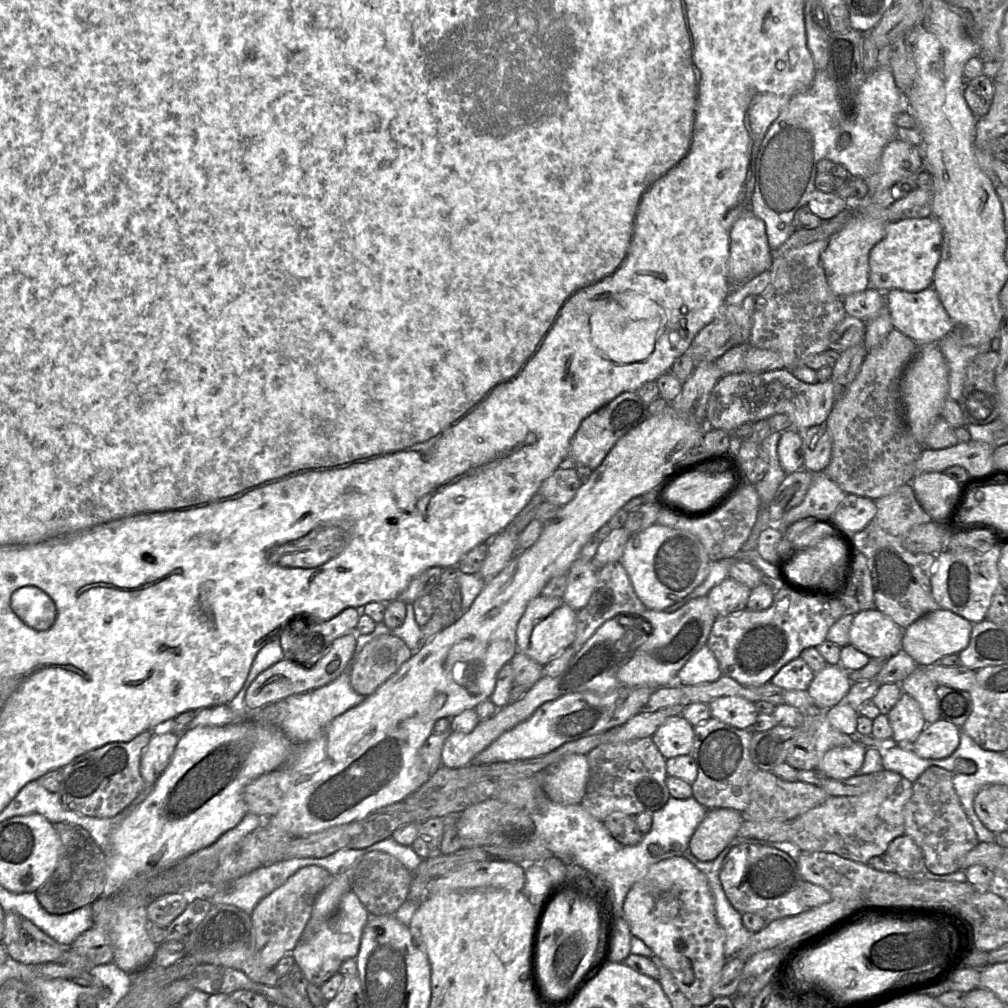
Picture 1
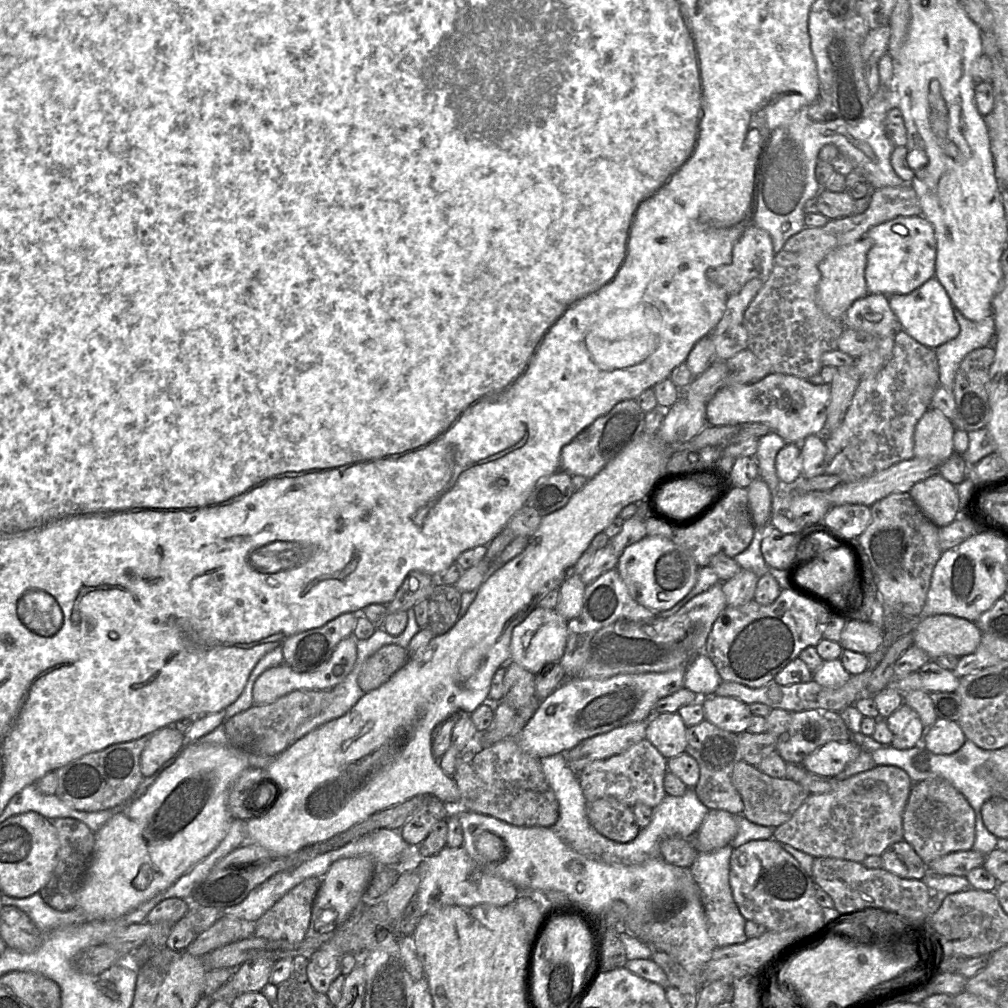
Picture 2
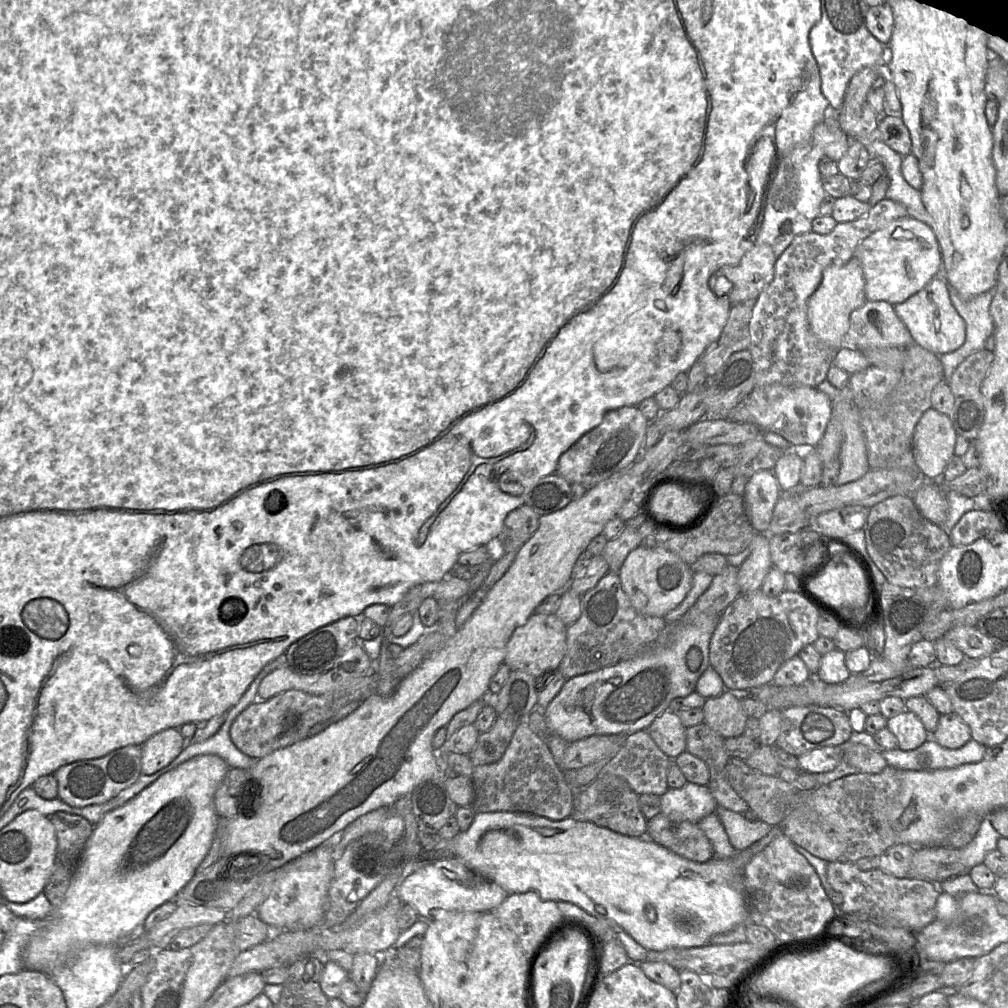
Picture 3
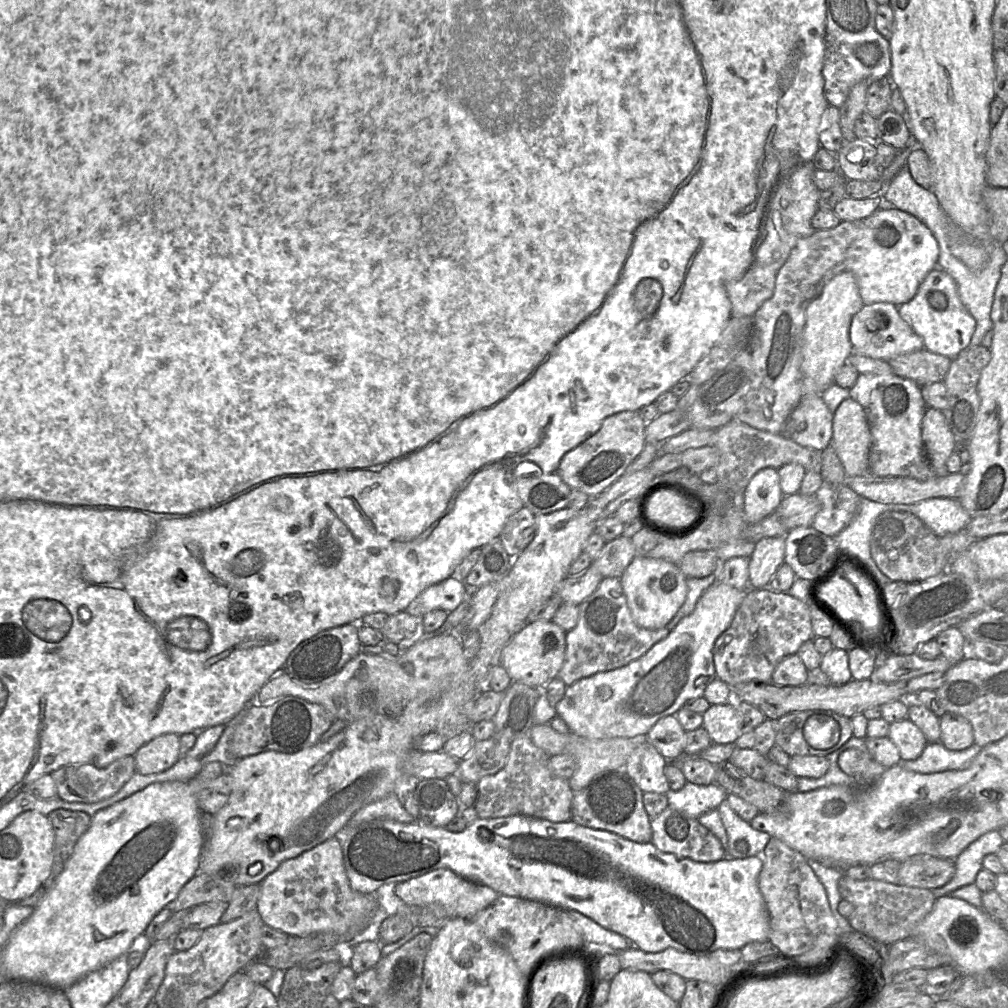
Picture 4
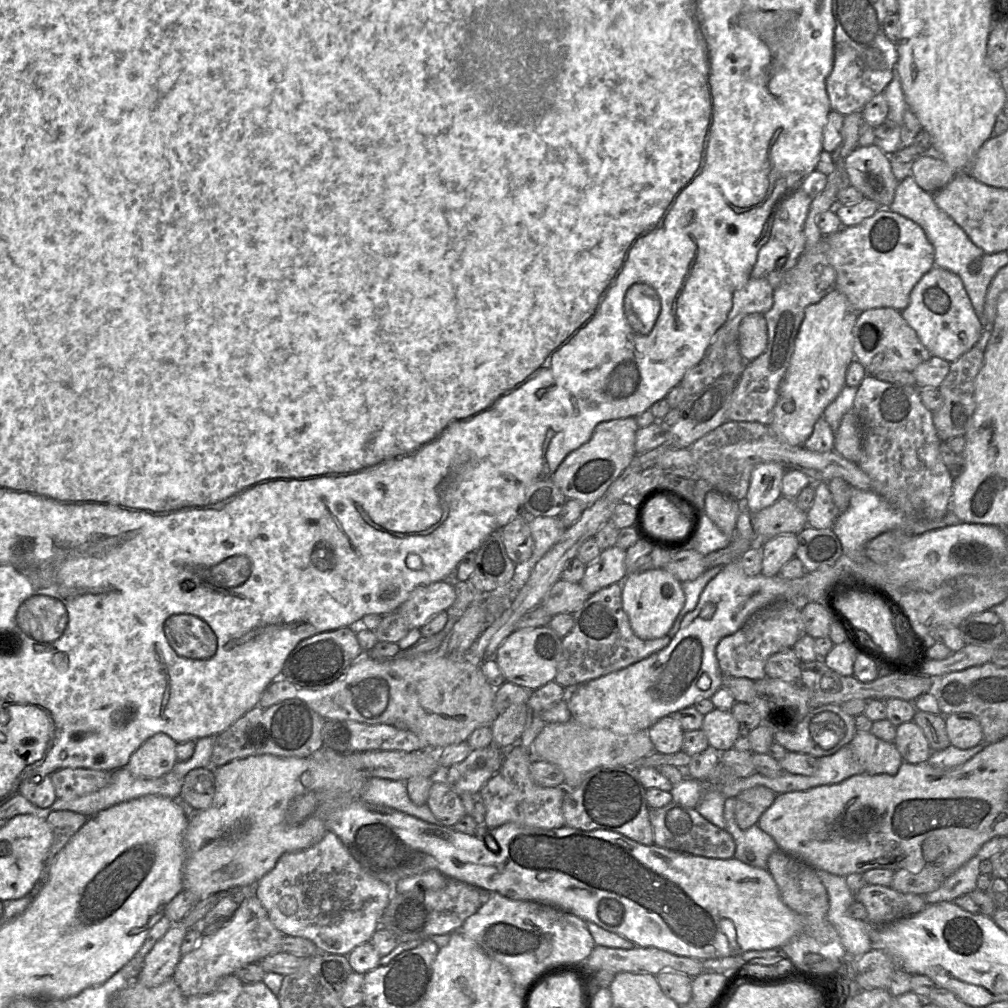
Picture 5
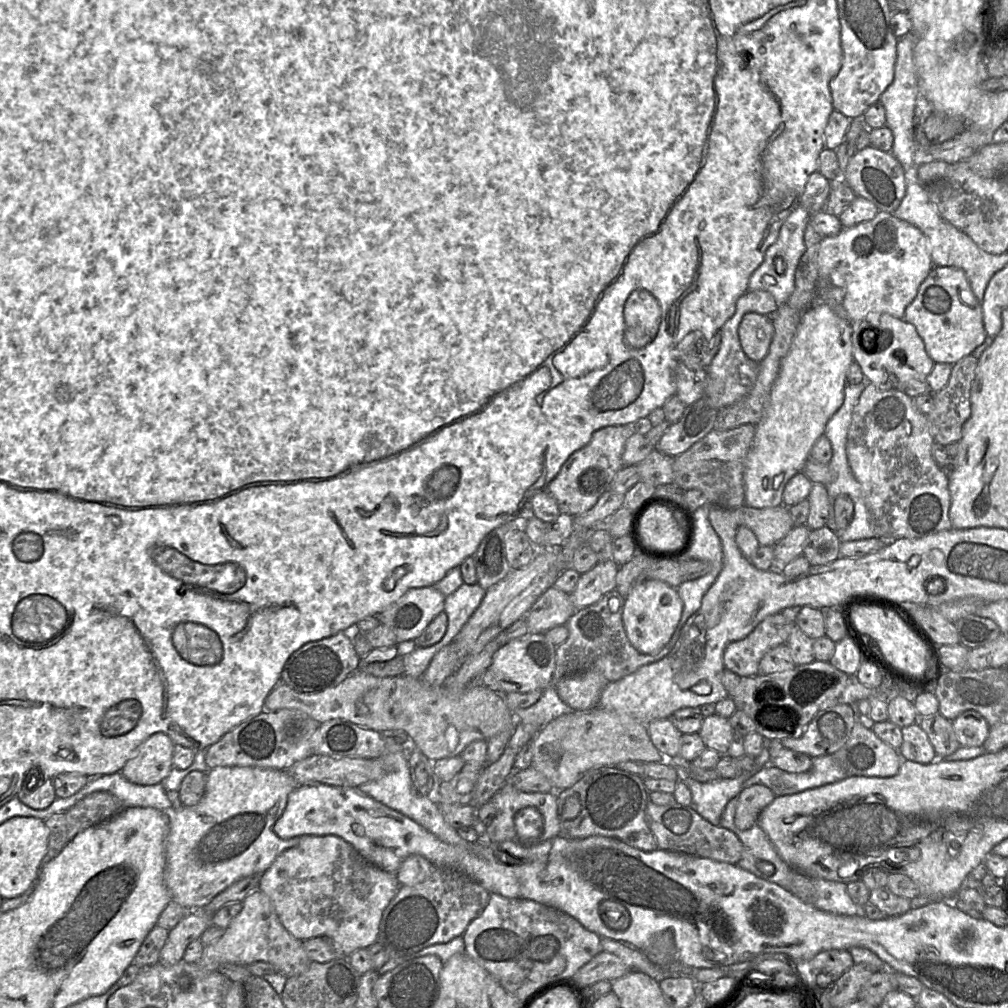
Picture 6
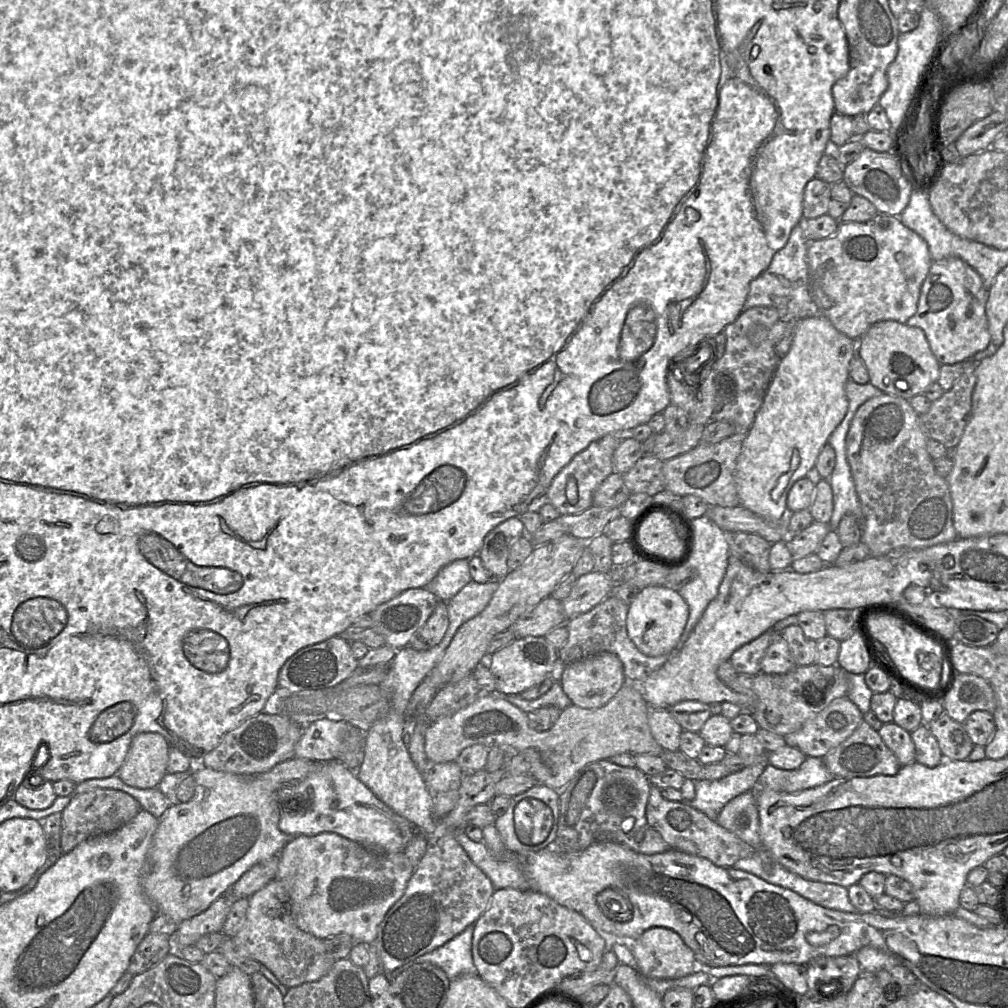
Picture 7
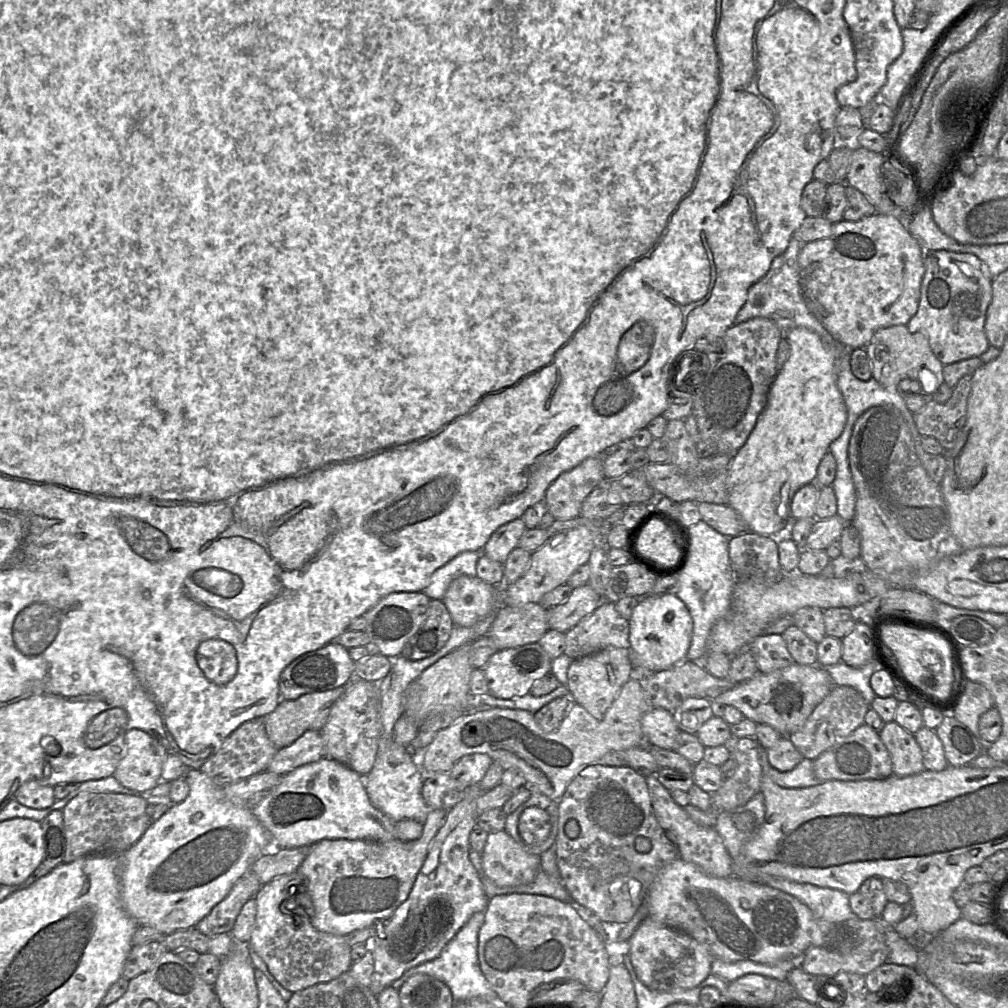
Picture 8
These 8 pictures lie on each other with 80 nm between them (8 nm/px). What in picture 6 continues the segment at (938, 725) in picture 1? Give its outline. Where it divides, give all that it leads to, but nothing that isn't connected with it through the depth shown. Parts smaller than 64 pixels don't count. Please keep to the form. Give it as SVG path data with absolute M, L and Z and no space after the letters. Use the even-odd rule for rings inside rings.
M967 710L951 721L961 747L983 746L990 731L986 719L975 710Z

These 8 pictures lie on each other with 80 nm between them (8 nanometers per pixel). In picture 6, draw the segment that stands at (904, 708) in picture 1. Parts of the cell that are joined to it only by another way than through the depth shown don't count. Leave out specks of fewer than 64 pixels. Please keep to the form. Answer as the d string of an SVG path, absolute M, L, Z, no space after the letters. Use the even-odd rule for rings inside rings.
M917 722L903 727L901 730L903 741L899 754L902 760L929 764L937 759L937 754L927 734Z

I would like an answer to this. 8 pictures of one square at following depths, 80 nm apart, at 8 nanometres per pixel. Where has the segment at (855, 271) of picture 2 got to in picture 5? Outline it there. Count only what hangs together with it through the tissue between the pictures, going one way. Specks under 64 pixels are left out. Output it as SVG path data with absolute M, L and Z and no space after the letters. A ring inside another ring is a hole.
M838 289L831 290L819 302L805 309L804 319L795 339L794 351L779 387L770 430L781 441L803 446L813 432L816 421L845 385L848 366L855 360L852 331L857 311Z

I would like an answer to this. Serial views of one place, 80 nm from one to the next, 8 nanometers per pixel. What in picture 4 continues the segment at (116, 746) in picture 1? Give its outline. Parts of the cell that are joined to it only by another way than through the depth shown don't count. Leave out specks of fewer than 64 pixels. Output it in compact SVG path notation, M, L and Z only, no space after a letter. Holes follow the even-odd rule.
M125 756L104 768L91 764L74 764L61 767L51 775L56 783L57 797L67 802L95 803L116 794L135 773L134 756Z

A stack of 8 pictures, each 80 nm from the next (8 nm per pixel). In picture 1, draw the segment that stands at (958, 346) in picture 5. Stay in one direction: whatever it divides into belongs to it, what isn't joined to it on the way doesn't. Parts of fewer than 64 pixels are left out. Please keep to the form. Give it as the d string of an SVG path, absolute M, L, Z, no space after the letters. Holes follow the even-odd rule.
M931 286L919 292L893 289L886 292L886 306L895 329L899 330L918 345L938 343L955 328L954 321L946 312L940 298Z

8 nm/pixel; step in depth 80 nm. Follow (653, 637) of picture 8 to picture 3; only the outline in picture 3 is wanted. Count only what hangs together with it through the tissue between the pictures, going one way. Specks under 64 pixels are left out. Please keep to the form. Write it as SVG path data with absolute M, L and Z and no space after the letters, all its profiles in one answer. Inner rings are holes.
M640 545L628 554L618 575L624 592L638 613L664 618L685 599L692 587L694 571L668 550Z

